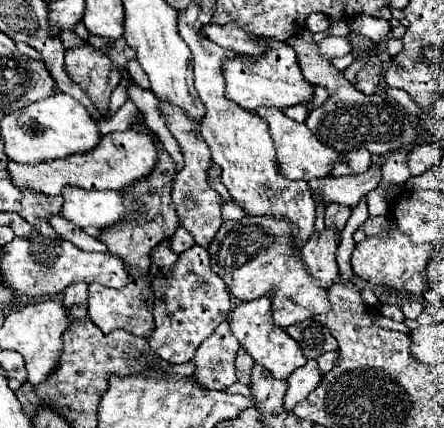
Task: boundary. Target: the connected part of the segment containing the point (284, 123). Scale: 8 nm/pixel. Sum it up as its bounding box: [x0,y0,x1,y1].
[254,107,340,181]

